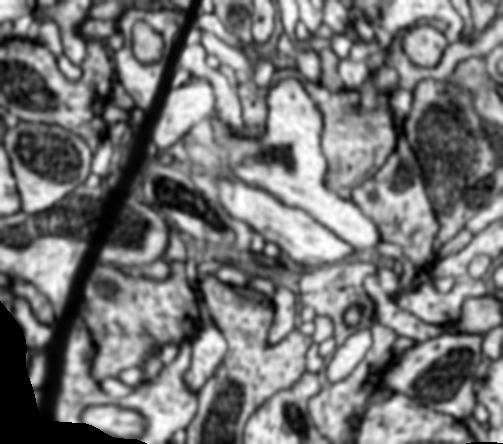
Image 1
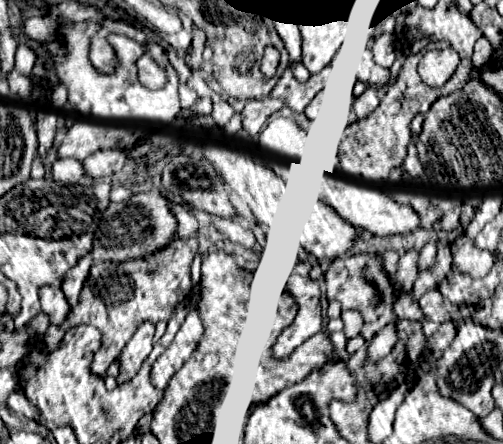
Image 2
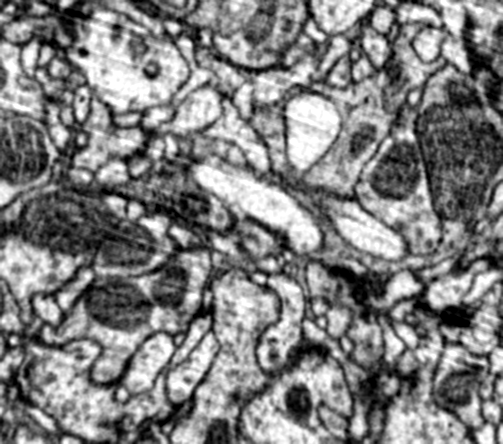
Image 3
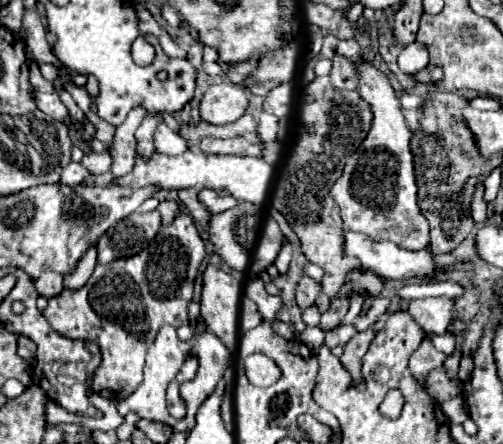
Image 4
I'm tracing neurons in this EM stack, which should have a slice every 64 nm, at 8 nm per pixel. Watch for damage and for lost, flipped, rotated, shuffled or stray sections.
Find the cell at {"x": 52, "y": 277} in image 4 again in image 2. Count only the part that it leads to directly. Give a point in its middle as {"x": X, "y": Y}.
{"x": 54, "y": 303}

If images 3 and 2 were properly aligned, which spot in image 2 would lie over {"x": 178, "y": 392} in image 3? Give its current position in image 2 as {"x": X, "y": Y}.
{"x": 155, "y": 384}

